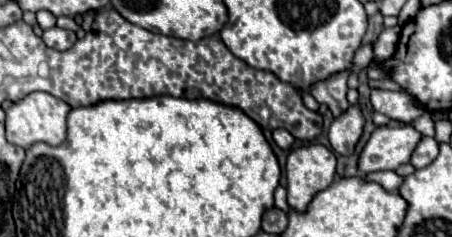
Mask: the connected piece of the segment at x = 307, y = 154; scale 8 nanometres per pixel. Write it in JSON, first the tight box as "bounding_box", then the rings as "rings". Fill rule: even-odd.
{"bounding_box":[286,143,336,211],"rings":[[[312,143],[292,149],[286,159],[288,205],[296,211],[304,211],[312,197],[334,181],[334,175],[336,157],[324,145]]]}

